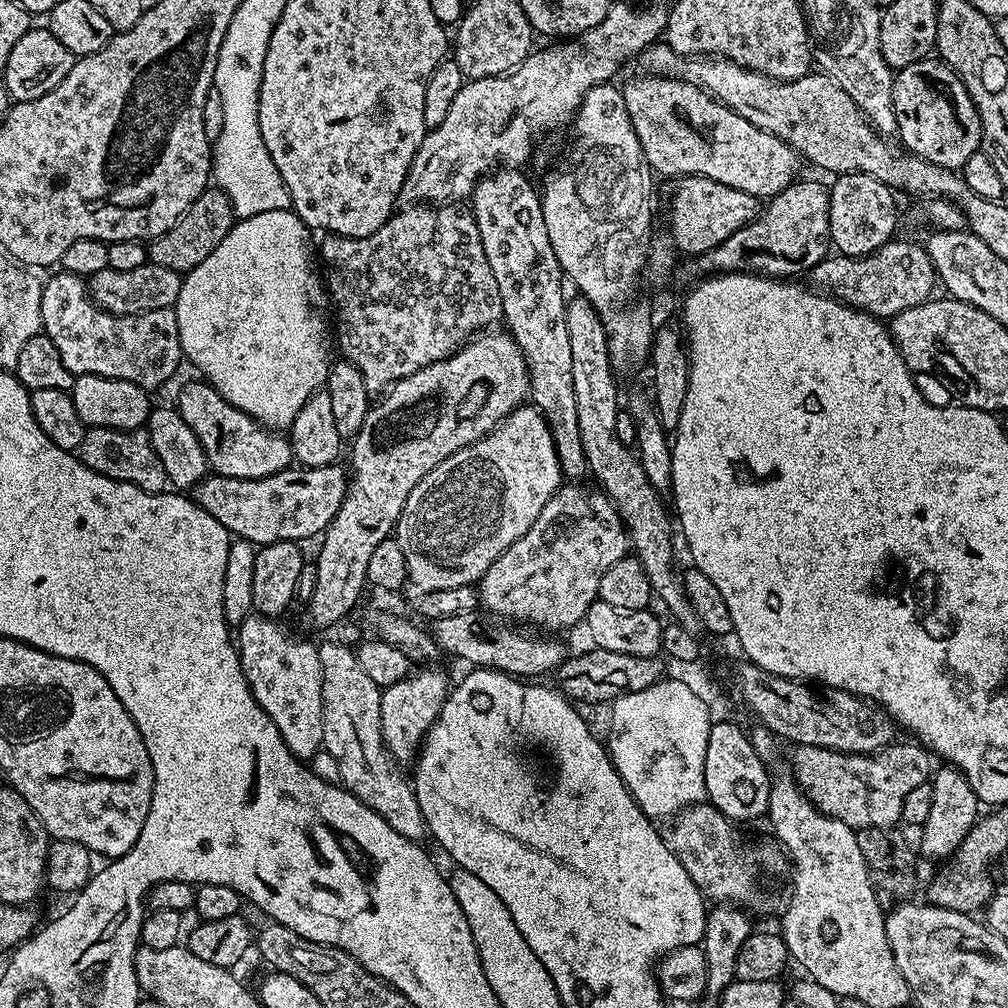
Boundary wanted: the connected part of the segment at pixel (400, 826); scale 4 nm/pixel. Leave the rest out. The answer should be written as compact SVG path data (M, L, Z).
M344 644L319 645L320 661L322 662L322 698L324 699L324 746L323 751L329 752L336 759L336 768L340 771L339 783L349 792L356 795L374 814L378 814L398 834L402 834L407 840L419 841L420 835L425 835L426 825L424 815L418 806L416 789L403 776L388 747L382 738L382 726L380 725L380 694L381 689L370 678L370 674L364 673L362 666L358 666L358 658L351 647Z

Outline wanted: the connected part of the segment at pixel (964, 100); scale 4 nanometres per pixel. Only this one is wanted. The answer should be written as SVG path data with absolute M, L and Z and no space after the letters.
M929 58L899 69L894 77L893 110L899 143L926 162L963 169L966 158L981 151L982 126L978 110L958 74L943 60Z

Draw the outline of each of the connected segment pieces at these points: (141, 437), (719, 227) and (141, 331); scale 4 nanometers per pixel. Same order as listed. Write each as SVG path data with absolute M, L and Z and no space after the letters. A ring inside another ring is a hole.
M88 428L80 443L78 455L87 468L106 478L133 484L147 492L162 492L169 487L166 466L162 466L162 458L158 458L144 428L134 430Z
M685 176L677 179L675 184L672 201L668 204L670 239L681 253L688 252L684 254L689 257L714 250L714 246L726 242L734 230L755 220L762 211L761 197L734 190L734 186L726 186L705 176Z
M63 270L42 284L40 326L43 335L58 346L62 362L72 375L94 374L102 378L122 378L138 386L160 388L182 364L178 318L172 308L159 308L133 316L116 316L99 308L88 295L85 277Z

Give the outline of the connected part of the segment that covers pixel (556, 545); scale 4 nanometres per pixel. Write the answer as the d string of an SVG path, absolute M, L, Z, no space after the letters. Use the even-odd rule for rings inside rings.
M567 486L557 488L555 494L550 498L550 502L546 502L546 506L542 506L542 514L538 514L538 518L534 518L534 526L530 526L530 530L526 530L526 534L522 534L522 538L518 538L518 542L514 542L514 546L506 549L492 563L490 570L486 570L486 574L478 581L478 600L493 617L503 618L508 622L515 622L520 626L537 624L540 627L537 629L543 630L548 634L560 634L563 628L572 628L579 620L581 623L587 617L590 606L600 595L600 579L602 578L602 574L606 574L606 570L610 570L610 566L614 566L614 562L618 562L624 556L629 555L630 552L628 529L624 526L624 519L618 514L618 510L603 491L595 491L587 492L584 488L567 488Z

